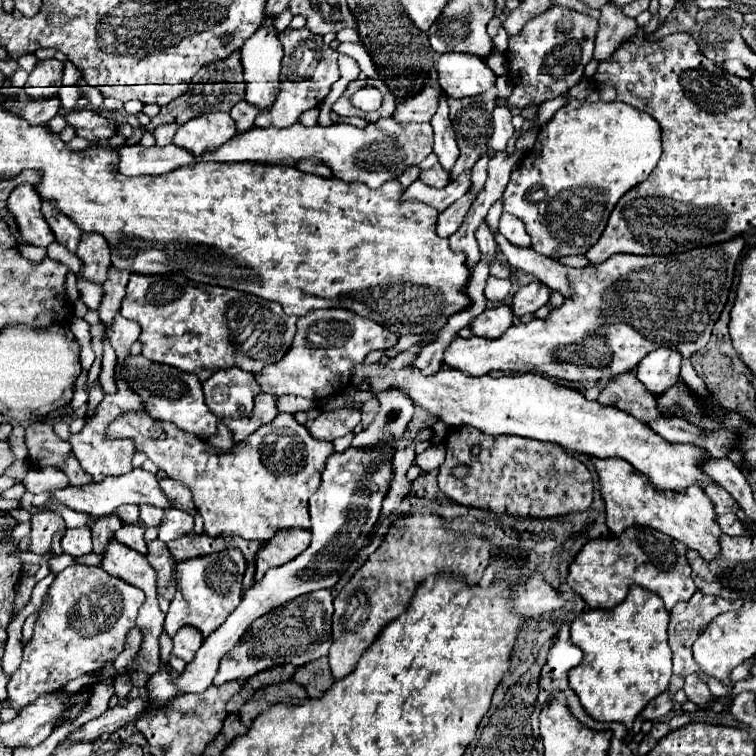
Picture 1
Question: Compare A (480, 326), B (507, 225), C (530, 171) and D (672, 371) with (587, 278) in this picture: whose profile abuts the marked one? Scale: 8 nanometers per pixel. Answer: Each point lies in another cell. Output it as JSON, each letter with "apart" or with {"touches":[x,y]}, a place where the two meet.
{"A":{"touches":[492,338]},"B":{"touches":[512,242]},"C":{"touches":[543,254]},"D":{"touches":[667,348]}}

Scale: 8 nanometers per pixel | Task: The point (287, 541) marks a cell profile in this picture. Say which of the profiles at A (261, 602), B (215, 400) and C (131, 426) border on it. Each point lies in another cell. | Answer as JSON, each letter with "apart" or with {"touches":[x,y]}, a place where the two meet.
{"A":{"touches":[289,561]},"B":"apart","C":{"touches":[286,528]}}

